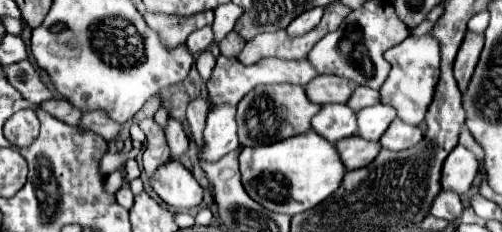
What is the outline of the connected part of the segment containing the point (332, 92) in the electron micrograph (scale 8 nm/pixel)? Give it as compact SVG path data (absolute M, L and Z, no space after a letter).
M317 75L313 81L305 85L307 97L313 103L325 105L325 103L347 103L349 95L353 93L353 85L345 77L335 75Z

